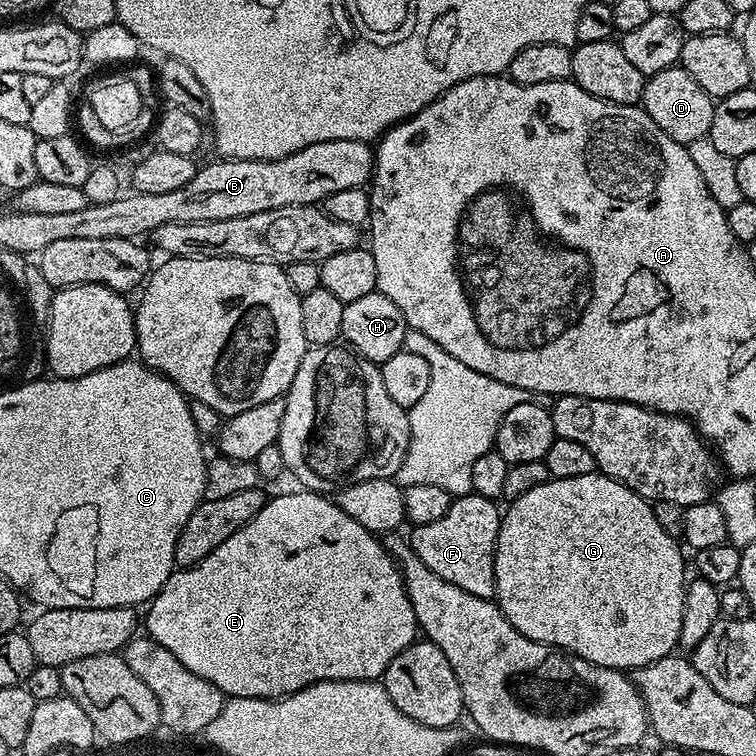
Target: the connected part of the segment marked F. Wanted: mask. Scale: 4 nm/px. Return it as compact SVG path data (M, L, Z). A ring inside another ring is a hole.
M475 494L457 496L446 510L446 514L442 514L442 518L438 518L438 522L418 524L411 529L411 546L418 554L418 558L422 558L424 565L430 570L434 570L434 574L438 574L438 578L450 582L450 586L458 586L458 590L466 590L466 594L474 594L483 600L492 600L496 595L494 554L502 515L502 508L499 508L498 505L496 500L485 496Z

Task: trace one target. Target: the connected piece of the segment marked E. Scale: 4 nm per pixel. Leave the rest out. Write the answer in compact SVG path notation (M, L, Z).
M307 490L288 492L285 496L265 499L262 510L242 526L222 546L218 546L202 562L193 568L182 568L173 571L172 577L162 586L157 596L153 596L147 605L148 630L147 635L160 643L174 654L188 671L198 678L212 683L225 697L231 698L262 698L263 700L278 700L281 696L289 696L311 684L323 680L367 680L376 682L383 677L390 662L398 658L404 648L413 644L418 636L418 625L408 597L402 594L402 581L395 560L388 555L383 543L373 533L367 532L354 518L350 518L327 495Z

